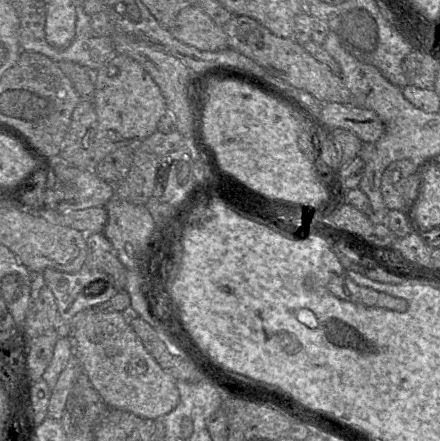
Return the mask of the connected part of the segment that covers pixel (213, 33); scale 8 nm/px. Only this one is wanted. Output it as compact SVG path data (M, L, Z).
M196 3L179 12L170 32L179 41L203 51L228 48L222 26L216 24Z

